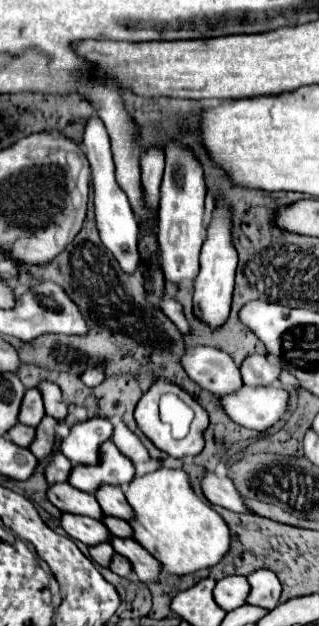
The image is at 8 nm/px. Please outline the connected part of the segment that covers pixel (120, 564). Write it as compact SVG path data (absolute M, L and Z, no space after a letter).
M115 554L113 560L111 560L111 564L109 564L109 570L115 572L115 574L119 574L119 576L127 576L127 574L131 572L131 564L129 564L129 560L125 560L123 556Z

